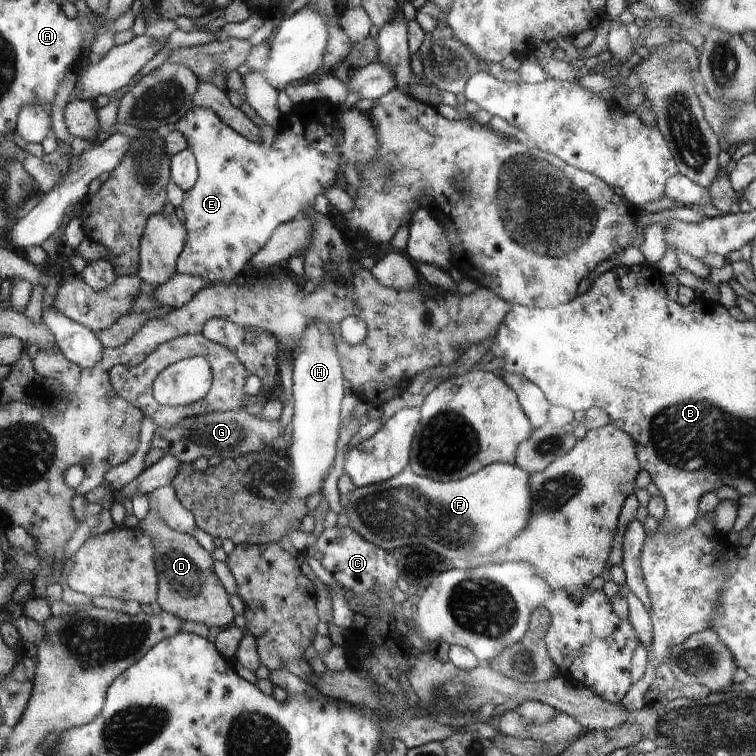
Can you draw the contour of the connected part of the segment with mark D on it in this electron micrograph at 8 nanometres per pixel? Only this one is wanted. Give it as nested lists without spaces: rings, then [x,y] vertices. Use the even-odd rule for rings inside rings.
[[[149,510],[148,516],[138,525],[143,532],[152,536],[154,544],[154,564],[156,564],[156,576],[158,576],[157,602],[164,612],[170,612],[180,620],[193,620],[202,622],[209,628],[228,627],[232,624],[234,610],[230,606],[230,598],[226,589],[218,578],[214,580],[212,570],[212,556],[198,546],[192,535],[182,534],[168,528],[160,514]]]

